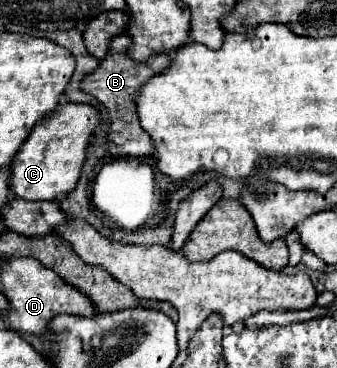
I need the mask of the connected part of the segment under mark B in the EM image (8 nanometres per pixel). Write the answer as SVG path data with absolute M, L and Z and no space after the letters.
M116 35L110 45L108 45L108 55L104 61L98 63L96 71L88 73L82 83L80 89L84 93L94 95L108 111L110 115L110 129L108 129L108 139L116 145L114 151L110 151L116 157L148 157L154 153L152 149L152 139L148 139L148 135L142 131L140 123L138 123L138 115L136 115L136 103L134 103L134 95L140 89L140 85L144 81L148 81L148 77L154 77L158 73L162 73L166 69L166 65L170 63L170 57L164 53L152 55L146 61L138 63L138 61L130 61L126 57L126 49L130 45L130 37L128 35Z

